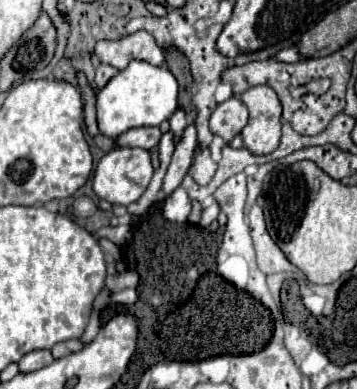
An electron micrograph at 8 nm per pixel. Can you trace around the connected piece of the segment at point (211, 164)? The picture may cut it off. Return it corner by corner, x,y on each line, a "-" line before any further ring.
200,148
200,150
196,152
194,164
192,164
192,178
194,178
198,184
208,184
208,182
214,178
216,168
218,168
218,164
212,160
210,148

